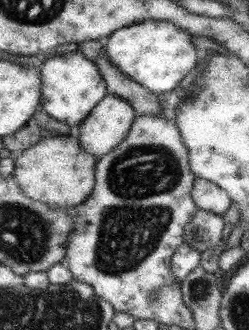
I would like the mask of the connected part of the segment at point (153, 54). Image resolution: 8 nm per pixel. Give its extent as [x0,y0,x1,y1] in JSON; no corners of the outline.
[102,20,200,94]

